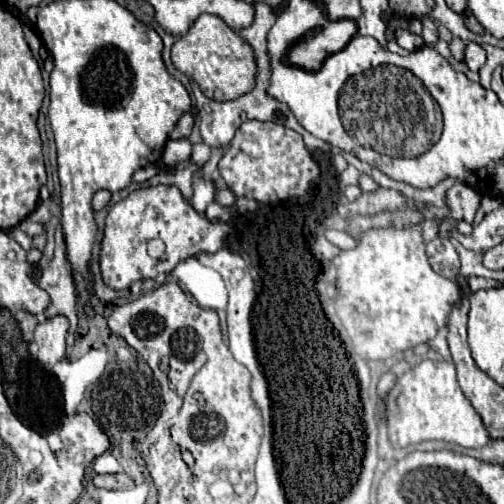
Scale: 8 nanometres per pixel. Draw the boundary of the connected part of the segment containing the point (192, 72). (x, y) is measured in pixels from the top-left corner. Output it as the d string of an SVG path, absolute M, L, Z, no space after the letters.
M211 14L199 16L189 32L173 44L171 62L179 72L193 78L199 84L201 92L209 98L213 98L219 90L223 100L235 100L247 94L251 90L251 84L255 84L257 66L251 46L245 44L237 32L231 32L231 28L223 24L223 20Z

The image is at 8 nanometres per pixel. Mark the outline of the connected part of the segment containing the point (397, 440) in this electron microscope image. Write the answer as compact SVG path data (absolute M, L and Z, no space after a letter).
M423 360L407 370L389 390L385 406L389 442L395 448L405 448L425 440L445 440L463 448L483 448L491 442L479 414L471 408L457 384L455 366L449 362Z

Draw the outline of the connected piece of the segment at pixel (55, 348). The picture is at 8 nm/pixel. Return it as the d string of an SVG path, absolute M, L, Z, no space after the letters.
M55 316L43 324L37 324L35 328L35 344L39 346L37 350L37 360L45 366L51 366L59 362L65 356L65 334L67 334L67 320L63 316Z

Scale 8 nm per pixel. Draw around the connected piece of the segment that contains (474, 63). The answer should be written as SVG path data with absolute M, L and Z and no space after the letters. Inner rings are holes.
M467 42L467 46L465 46L465 60L463 62L467 64L469 70L477 72L485 64L483 48L479 44L475 44L475 42Z

